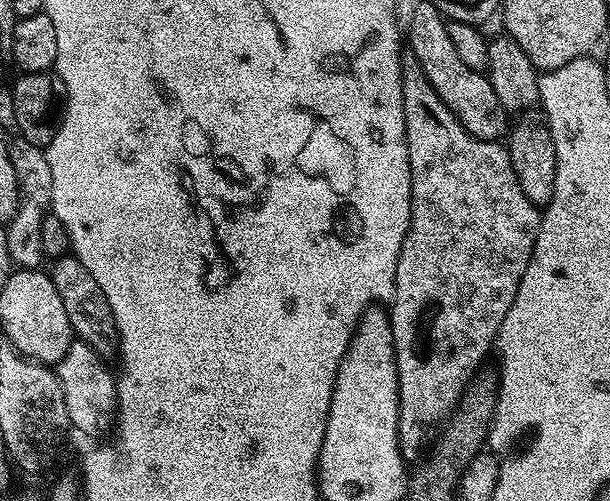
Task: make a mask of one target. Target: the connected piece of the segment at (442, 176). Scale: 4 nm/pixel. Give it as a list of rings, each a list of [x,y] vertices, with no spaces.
[[[411,50],[401,51],[400,66],[412,209],[410,226],[398,254],[390,319],[398,366],[398,442],[405,461],[416,462],[429,447],[428,431],[452,415],[464,389],[477,375],[476,367],[487,352],[493,351],[502,318],[506,318],[506,310],[510,310],[510,302],[518,294],[518,282],[526,274],[526,266],[530,266],[542,212],[522,192],[507,147],[494,140],[474,138],[460,125],[458,117],[430,86],[426,70],[422,70]]]

